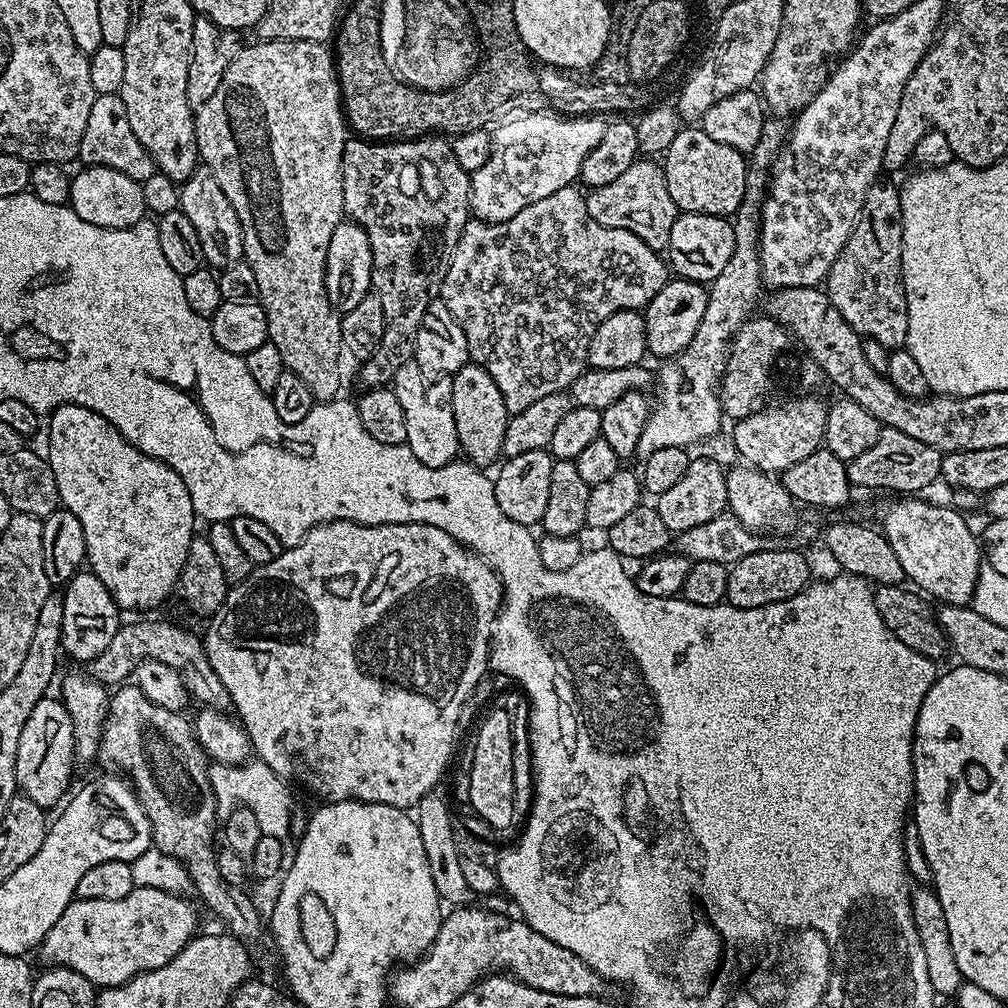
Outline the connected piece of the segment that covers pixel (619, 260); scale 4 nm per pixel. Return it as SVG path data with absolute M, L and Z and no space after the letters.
M569 186L562 190L554 190L554 194L526 206L526 210L518 210L518 214L514 214L514 218L503 220L497 224L489 224L486 220L475 218L469 219L468 225L465 226L458 238L452 258L448 261L446 278L440 287L439 299L444 301L450 314L454 314L458 326L462 326L462 330L466 334L471 363L482 365L490 374L490 378L494 378L494 382L498 382L498 390L502 390L502 398L506 402L509 413L513 414L526 409L526 406L536 402L538 398L571 389L574 378L578 378L586 370L590 338L594 338L594 330L598 330L598 326L602 326L602 322L606 322L606 318L610 318L610 314L622 310L647 308L648 303L654 298L654 294L658 294L658 290L662 290L662 286L666 286L669 279L669 265L657 249L646 246L646 242L642 242L642 238L638 238L638 234L630 234L630 230L607 228L594 222L594 218L590 218L585 193L579 187Z

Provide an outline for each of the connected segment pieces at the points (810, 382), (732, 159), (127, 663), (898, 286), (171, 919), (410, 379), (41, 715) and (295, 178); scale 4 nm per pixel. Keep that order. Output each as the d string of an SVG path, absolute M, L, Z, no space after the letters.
M767 314L758 316L750 318L736 331L728 350L728 365L720 379L720 407L723 408L725 417L732 422L765 407L766 400L763 400L763 396L771 390L772 383L776 380L776 371L785 372L790 379L797 380L804 390L816 390L820 380L822 381L820 367L809 356L801 355L801 360L796 357L798 348L788 329Z
M684 126L681 127L667 152L663 154L662 167L666 178L666 190L670 190L670 198L674 198L680 212L701 212L711 216L735 217L748 185L750 164L745 153L734 150L730 146L722 146L722 142L714 142L714 138L710 138L710 134L706 134L703 127Z
M152 618L137 619L140 620L137 624L121 623L120 629L114 634L114 642L110 642L110 646L106 646L106 650L102 650L102 654L98 654L98 658L90 662L92 677L105 686L120 686L127 681L124 680L127 676L129 679L135 673L136 667L144 660L162 662L179 674L185 693L198 701L201 707L225 711L232 700L226 686L210 666L208 656L204 654L203 639L174 624L148 619Z
M878 178L866 190L866 202L856 229L838 254L834 266L828 271L826 291L830 302L838 306L838 314L850 322L861 338L882 342L890 350L900 350L908 342L908 311L902 282L902 202L900 188L885 178Z
M140 887L126 894L126 898L118 898L114 902L72 900L70 906L62 910L62 918L50 926L46 938L39 946L39 955L44 955L49 965L69 968L82 974L82 978L96 985L97 989L116 988L138 974L166 966L170 958L177 956L194 939L198 932L196 908L188 900L183 895Z
M413 362L398 370L398 374L392 379L391 387L398 402L402 402L402 414L406 414L407 446L414 458L431 468L441 468L457 459L460 443L458 430L454 426L451 379L440 378L430 383L429 377Z
M59 698L40 700L38 706L34 706L33 712L30 713L30 718L26 718L26 726L22 726L22 738L18 738L17 789L39 808L51 810L56 803L59 805L69 795L73 787L72 760L76 759L74 722L71 721L63 700Z
M260 40L249 46L241 47L239 54L230 62L224 71L222 82L218 90L214 90L212 97L200 108L195 109L196 145L200 151L203 167L214 174L218 186L222 186L222 194L230 198L230 206L238 214L238 222L242 226L244 235L243 259L253 268L254 277L260 291L258 300L264 305L264 313L268 319L268 339L274 346L278 346L278 354L282 354L282 362L287 371L298 374L306 386L310 386L313 401L327 402L337 399L340 392L340 352L342 356L342 341L340 339L341 313L333 308L330 298L326 294L324 275L326 274L326 250L330 246L330 234L345 219L344 214L344 146L346 135L346 113L342 107L340 82L336 75L334 56L328 52L319 40Z

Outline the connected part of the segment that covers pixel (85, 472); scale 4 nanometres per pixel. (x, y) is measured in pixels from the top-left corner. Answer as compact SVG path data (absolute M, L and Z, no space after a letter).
M63 404L52 411L46 420L46 432L48 428L48 452L46 451L46 459L50 467L54 470L54 482L58 482L58 494L63 507L70 510L70 514L74 514L74 518L78 518L78 522L82 522L82 532L86 534L86 557L87 567L102 582L102 586L106 586L106 590L110 590L110 594L116 600L117 608L132 612L140 612L136 614L148 614L151 608L156 608L171 592L177 591L180 575L182 574L182 566L186 562L186 554L190 550L190 542L194 533L197 531L198 517L194 506L190 502L190 490L186 490L186 482L177 474L170 466L166 466L158 458L154 458L150 454L146 454L142 450L138 450L128 441L122 433L113 426L106 418L102 418L102 414L94 414L94 410L90 410L86 406L78 406L77 404Z

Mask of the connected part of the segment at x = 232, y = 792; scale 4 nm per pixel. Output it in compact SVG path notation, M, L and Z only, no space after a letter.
M260 759L248 760L243 764L211 763L208 777L214 790L217 813L221 817L228 817L238 807L246 807L256 815L263 836L285 839L291 833L294 815L291 787Z

